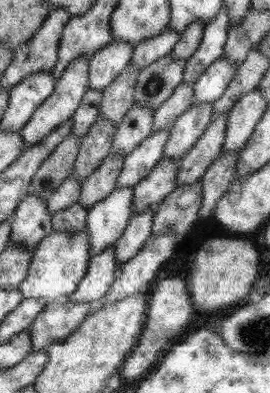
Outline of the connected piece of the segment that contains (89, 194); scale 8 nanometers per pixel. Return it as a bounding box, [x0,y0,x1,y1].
[78,154,125,210]

